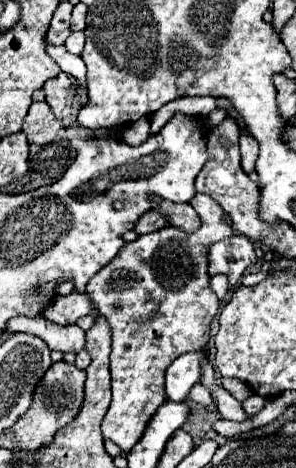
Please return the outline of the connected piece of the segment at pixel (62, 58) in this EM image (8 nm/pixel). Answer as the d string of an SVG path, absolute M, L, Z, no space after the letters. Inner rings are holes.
M44 40L46 46L46 54L60 66L62 72L70 74L76 78L76 98L78 102L86 102L86 64L80 56L70 54L64 46L52 46L48 40Z

